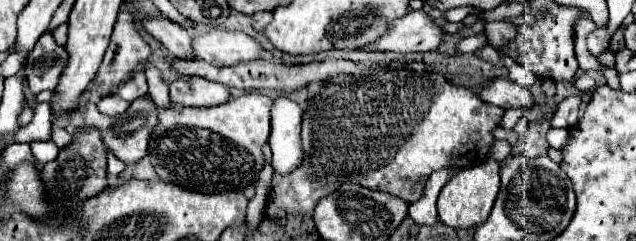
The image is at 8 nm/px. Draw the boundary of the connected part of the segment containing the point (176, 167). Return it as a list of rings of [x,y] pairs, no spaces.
[[[244,93],[240,95],[238,99],[230,99],[226,105],[218,105],[218,107],[182,107],[180,111],[178,109],[162,109],[158,115],[160,123],[154,127],[154,133],[150,137],[150,145],[148,145],[148,155],[150,155],[150,161],[152,161],[152,167],[156,169],[158,177],[166,183],[172,183],[172,185],[178,185],[182,189],[188,189],[188,191],[196,191],[196,193],[226,193],[226,191],[244,191],[248,185],[256,185],[258,181],[258,173],[262,171],[262,167],[266,165],[266,159],[262,155],[262,147],[266,143],[266,139],[270,137],[270,111],[272,111],[272,97],[264,95],[264,93]]]

